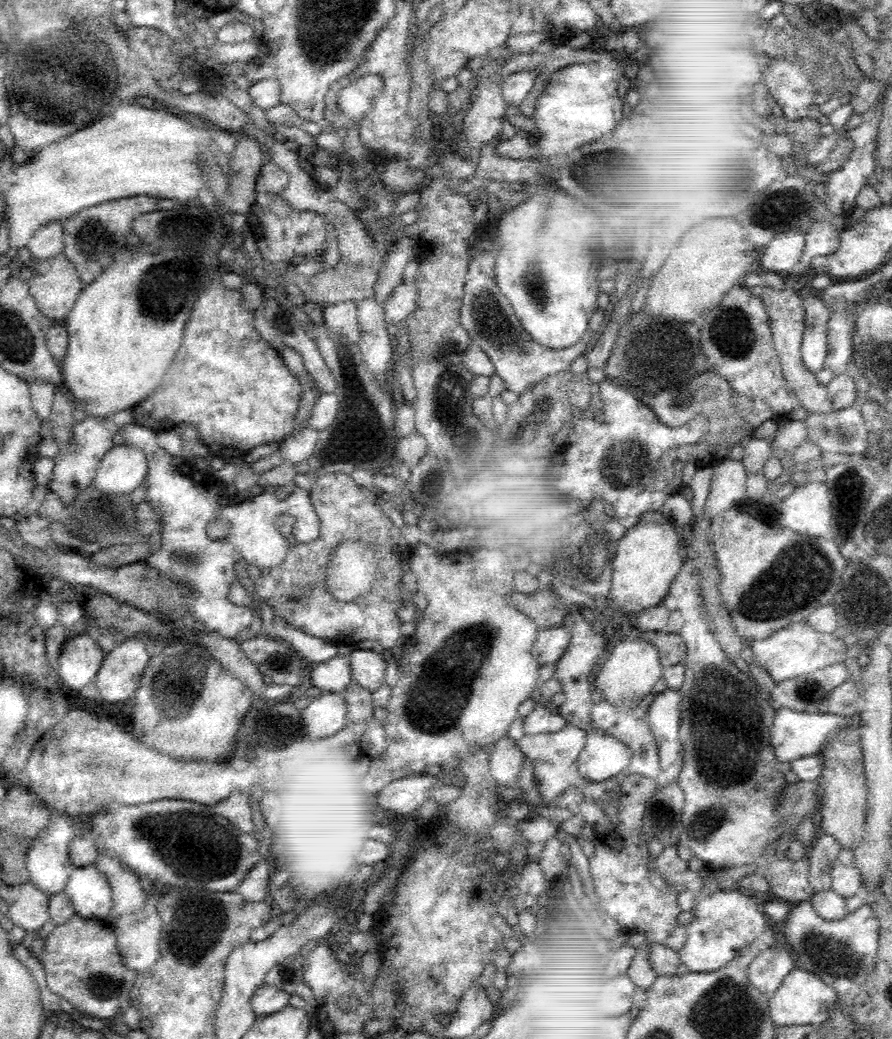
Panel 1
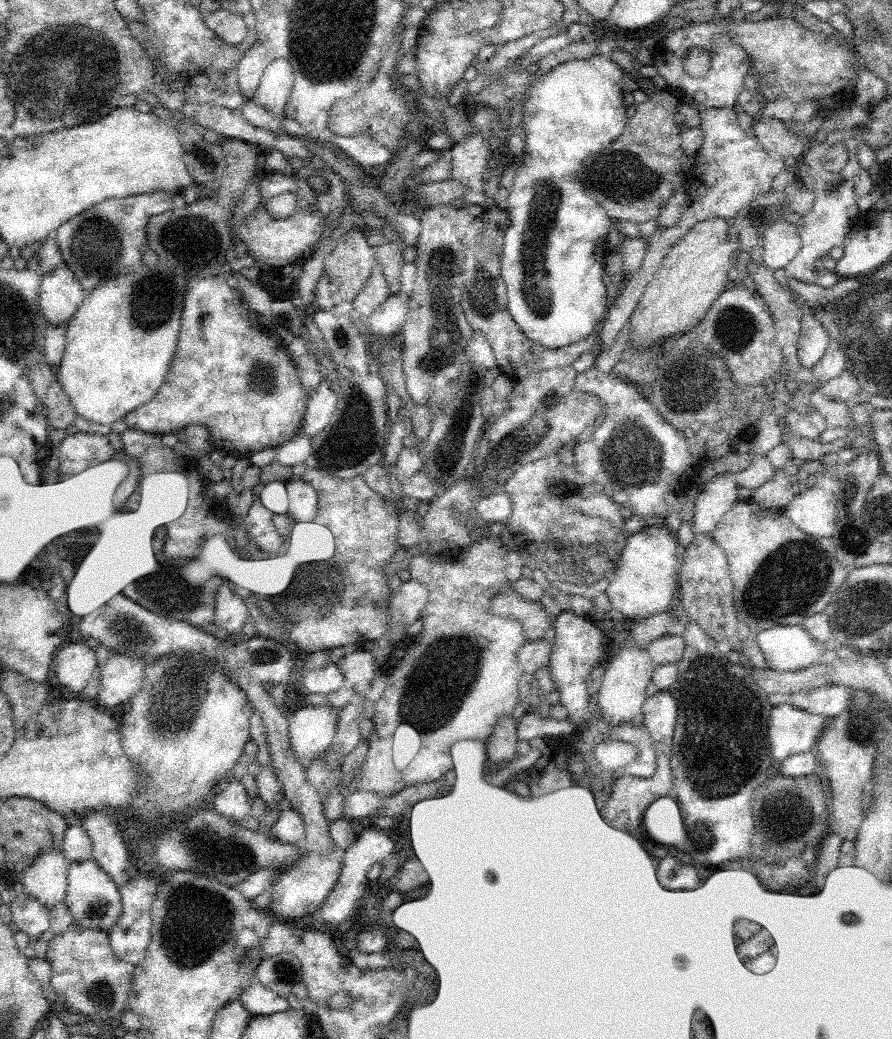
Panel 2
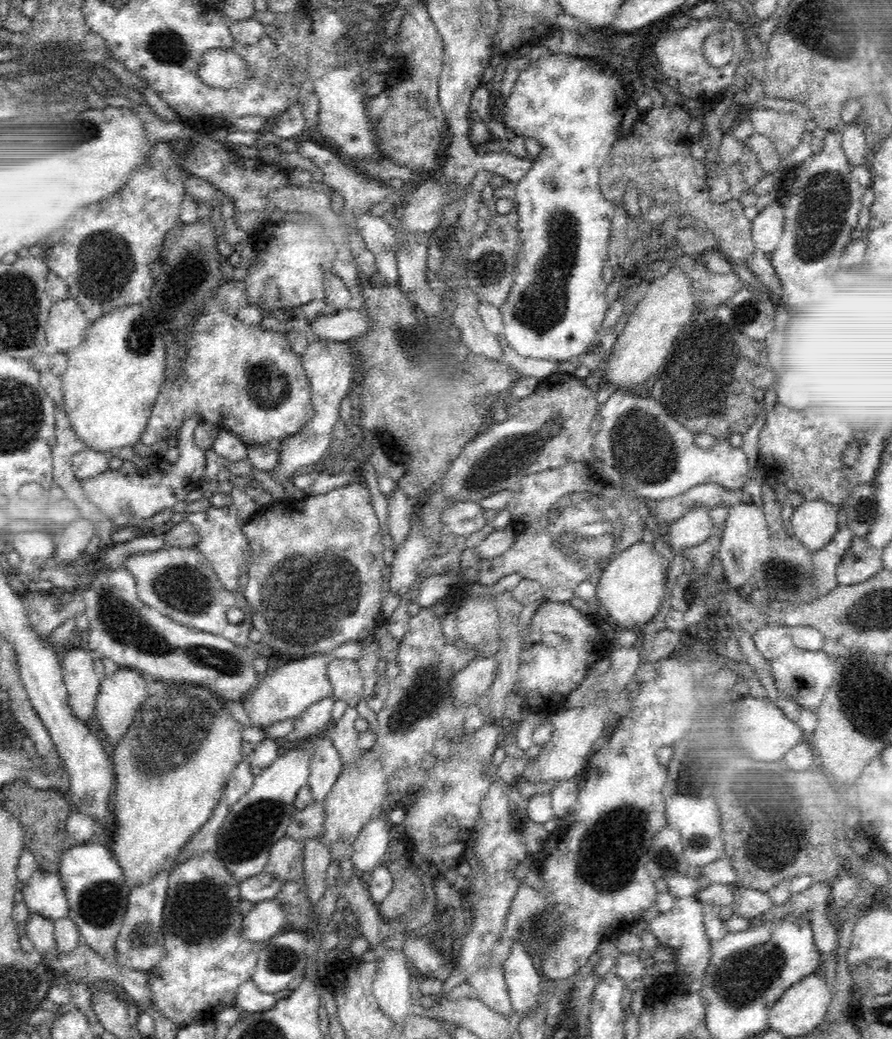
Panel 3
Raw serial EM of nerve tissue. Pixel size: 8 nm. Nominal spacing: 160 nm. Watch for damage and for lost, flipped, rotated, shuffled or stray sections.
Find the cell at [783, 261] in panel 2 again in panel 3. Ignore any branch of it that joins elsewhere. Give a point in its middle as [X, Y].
[768, 227]

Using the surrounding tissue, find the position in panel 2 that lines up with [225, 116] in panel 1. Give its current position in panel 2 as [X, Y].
[225, 116]

